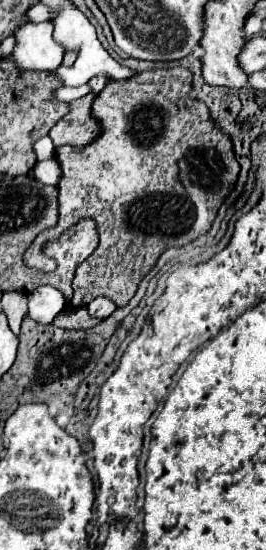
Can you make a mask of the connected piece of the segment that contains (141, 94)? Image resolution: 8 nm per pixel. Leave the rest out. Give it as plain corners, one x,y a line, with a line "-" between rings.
169,68
147,70
129,80
109,82
93,102
93,116
103,126
103,134
99,136
99,140
85,148
57,148
55,158
63,168
61,182
57,184
59,224
35,238
31,248
25,252
23,262
31,268
52,272
56,263
43,254
43,246
57,240
57,236
61,236
61,230
69,230
83,218
97,220
99,246
81,266
77,266
73,280
75,294
71,300
73,308
81,308
83,304
87,306
97,296
111,298
119,308
125,306
135,296
139,282
151,272
157,258
167,248
181,248
211,230
217,210
233,190
241,170
233,154
233,142
219,130
215,120
211,120
209,108
203,102
191,98
191,80
193,74
187,68

